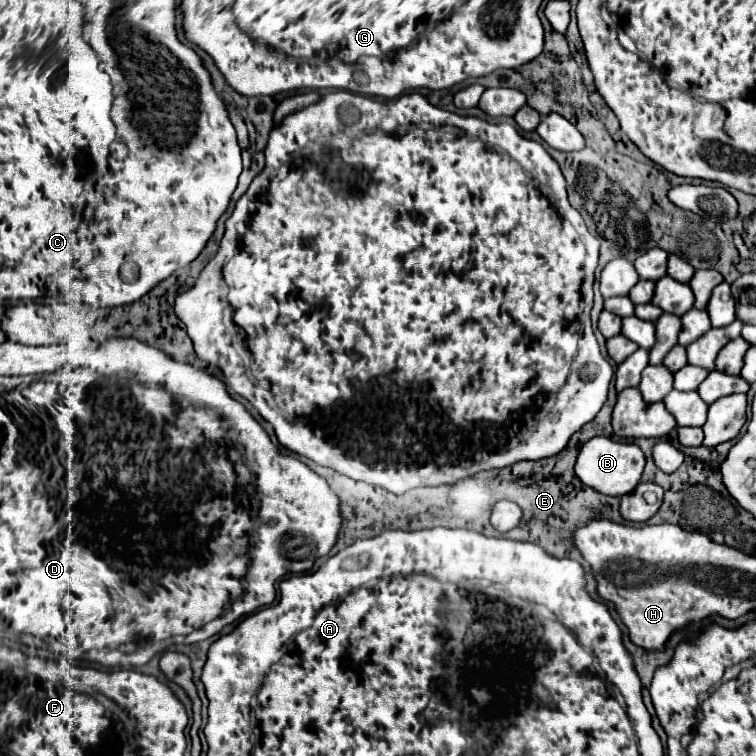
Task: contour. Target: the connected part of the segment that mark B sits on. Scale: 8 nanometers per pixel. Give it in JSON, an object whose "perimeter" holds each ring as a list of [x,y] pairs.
{"perimeter":[[[594,437],[588,443],[584,443],[576,461],[576,475],[584,485],[596,489],[598,493],[616,497],[630,493],[640,483],[642,471],[644,471],[642,449],[632,443],[612,441],[610,437]]]}

